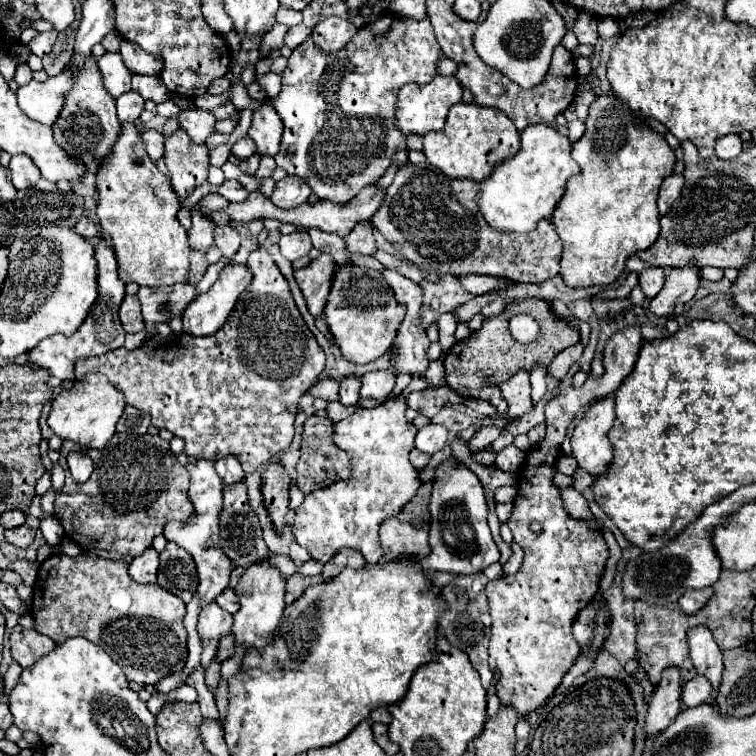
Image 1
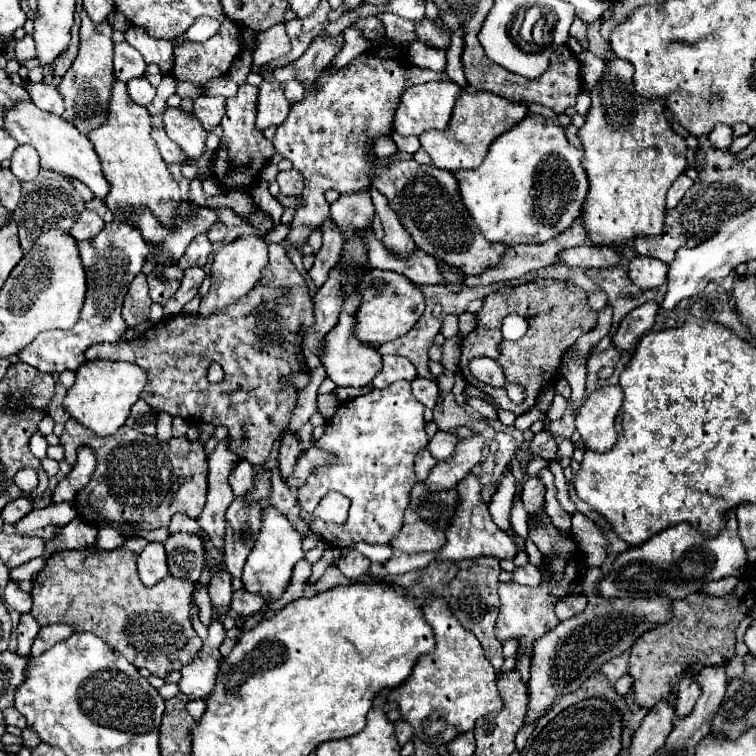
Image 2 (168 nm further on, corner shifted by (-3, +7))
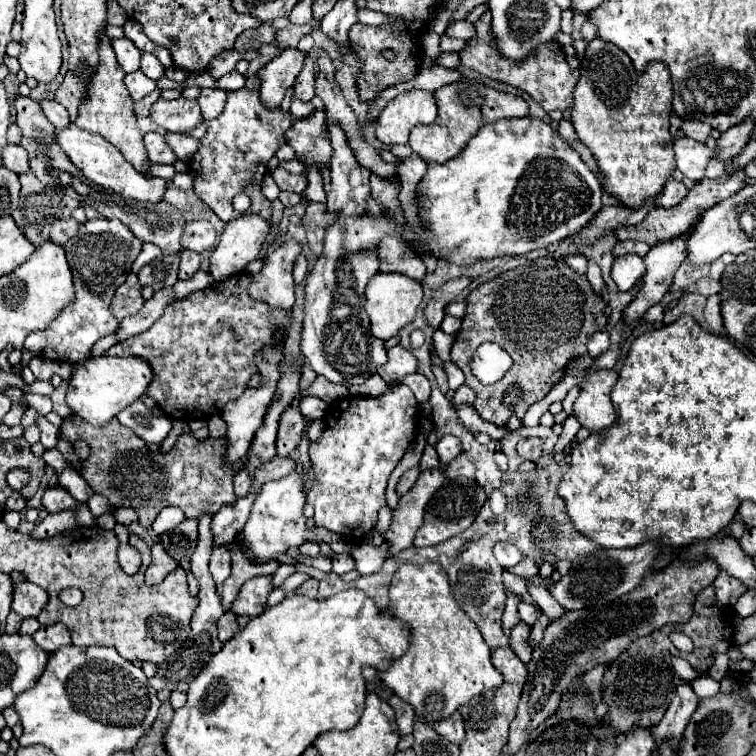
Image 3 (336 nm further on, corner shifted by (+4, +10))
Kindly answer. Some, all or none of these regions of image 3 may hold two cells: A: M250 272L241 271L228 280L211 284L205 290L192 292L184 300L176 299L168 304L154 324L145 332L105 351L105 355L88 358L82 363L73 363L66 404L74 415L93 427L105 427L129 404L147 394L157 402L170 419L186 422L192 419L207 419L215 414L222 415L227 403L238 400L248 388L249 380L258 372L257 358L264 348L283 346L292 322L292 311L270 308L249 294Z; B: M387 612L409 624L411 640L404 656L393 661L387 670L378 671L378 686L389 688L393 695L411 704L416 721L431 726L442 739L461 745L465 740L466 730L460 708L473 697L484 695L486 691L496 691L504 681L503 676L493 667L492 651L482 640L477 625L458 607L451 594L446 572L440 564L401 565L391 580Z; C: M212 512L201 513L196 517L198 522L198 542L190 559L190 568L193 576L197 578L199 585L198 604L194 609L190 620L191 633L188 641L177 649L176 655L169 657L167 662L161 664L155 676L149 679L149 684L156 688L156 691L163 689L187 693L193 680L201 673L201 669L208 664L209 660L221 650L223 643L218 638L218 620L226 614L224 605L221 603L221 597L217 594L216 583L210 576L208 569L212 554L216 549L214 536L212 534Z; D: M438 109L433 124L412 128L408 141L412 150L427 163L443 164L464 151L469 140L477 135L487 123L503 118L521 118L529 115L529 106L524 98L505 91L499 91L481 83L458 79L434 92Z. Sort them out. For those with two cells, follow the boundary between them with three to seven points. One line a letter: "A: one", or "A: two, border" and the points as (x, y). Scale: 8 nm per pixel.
A: two, border (103, 355), (135, 355), (140, 357), (152, 371), (152, 377), (146, 386), (145, 392)
B: two, border (459, 711), (455, 711), (447, 718), (442, 719), (433, 728)
C: one
D: one

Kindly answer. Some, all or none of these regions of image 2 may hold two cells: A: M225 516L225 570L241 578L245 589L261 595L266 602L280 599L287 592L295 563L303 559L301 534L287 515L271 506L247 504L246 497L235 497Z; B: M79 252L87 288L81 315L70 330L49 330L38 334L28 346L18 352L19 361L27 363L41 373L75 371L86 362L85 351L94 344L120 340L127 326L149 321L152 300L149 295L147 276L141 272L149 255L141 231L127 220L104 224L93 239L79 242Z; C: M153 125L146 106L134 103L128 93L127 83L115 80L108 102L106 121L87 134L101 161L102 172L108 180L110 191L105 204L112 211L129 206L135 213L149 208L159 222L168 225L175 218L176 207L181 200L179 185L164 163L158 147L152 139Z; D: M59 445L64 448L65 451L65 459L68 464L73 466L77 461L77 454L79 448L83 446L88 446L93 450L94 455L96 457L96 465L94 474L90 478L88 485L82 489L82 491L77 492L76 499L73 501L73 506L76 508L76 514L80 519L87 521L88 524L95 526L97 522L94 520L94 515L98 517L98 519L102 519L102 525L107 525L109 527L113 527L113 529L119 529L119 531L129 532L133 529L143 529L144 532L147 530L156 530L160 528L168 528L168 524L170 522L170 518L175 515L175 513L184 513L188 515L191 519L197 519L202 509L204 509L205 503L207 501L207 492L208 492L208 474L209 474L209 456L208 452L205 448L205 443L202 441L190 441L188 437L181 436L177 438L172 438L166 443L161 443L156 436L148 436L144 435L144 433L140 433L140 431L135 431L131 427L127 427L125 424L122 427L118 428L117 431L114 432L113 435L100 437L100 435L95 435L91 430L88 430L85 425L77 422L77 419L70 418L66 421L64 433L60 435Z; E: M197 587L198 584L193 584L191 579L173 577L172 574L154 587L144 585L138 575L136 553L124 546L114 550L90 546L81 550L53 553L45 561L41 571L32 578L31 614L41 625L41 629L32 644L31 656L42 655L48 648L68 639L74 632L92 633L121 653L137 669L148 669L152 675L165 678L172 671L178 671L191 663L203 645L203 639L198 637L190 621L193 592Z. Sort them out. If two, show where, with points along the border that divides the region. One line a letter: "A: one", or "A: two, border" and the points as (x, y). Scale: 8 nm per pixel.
A: two, border (264, 505), (260, 511), (261, 522), (259, 531), (251, 551), (243, 564), (241, 578)
B: two, border (140, 271), (131, 281), (122, 301), (120, 313), (126, 326)
C: one
D: one
E: two, border (41, 626), (52, 623), (65, 623), (75, 631)

